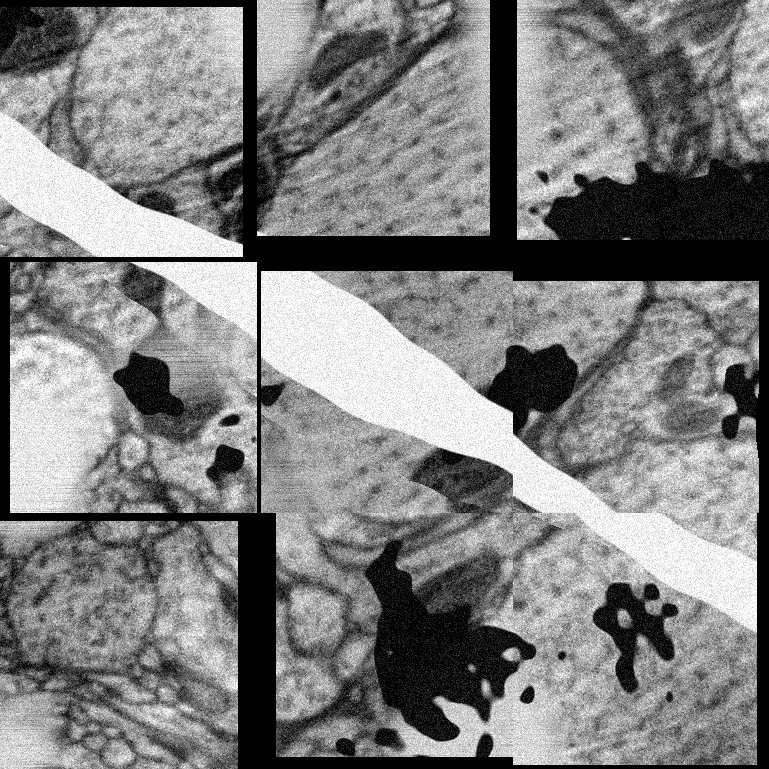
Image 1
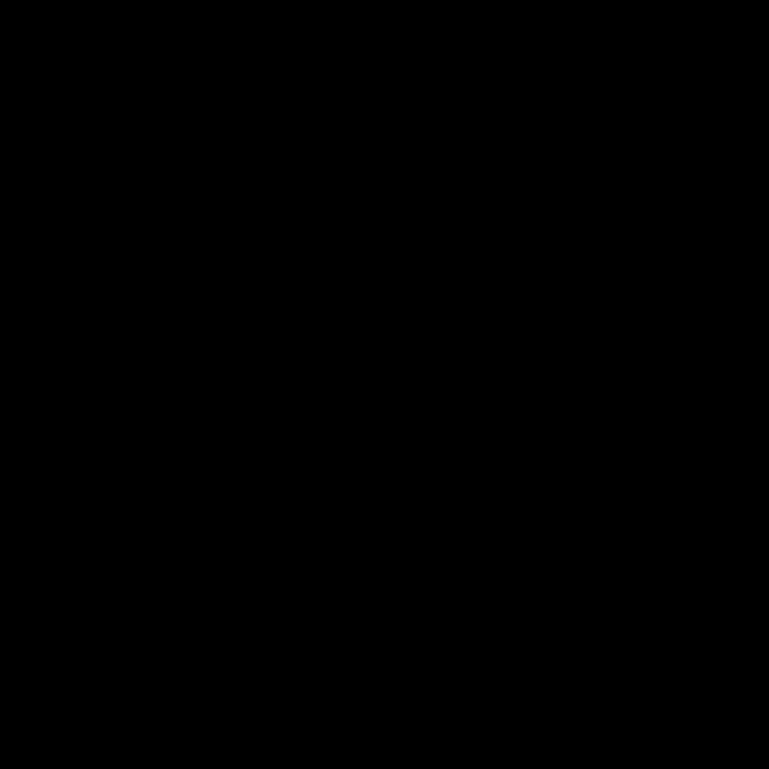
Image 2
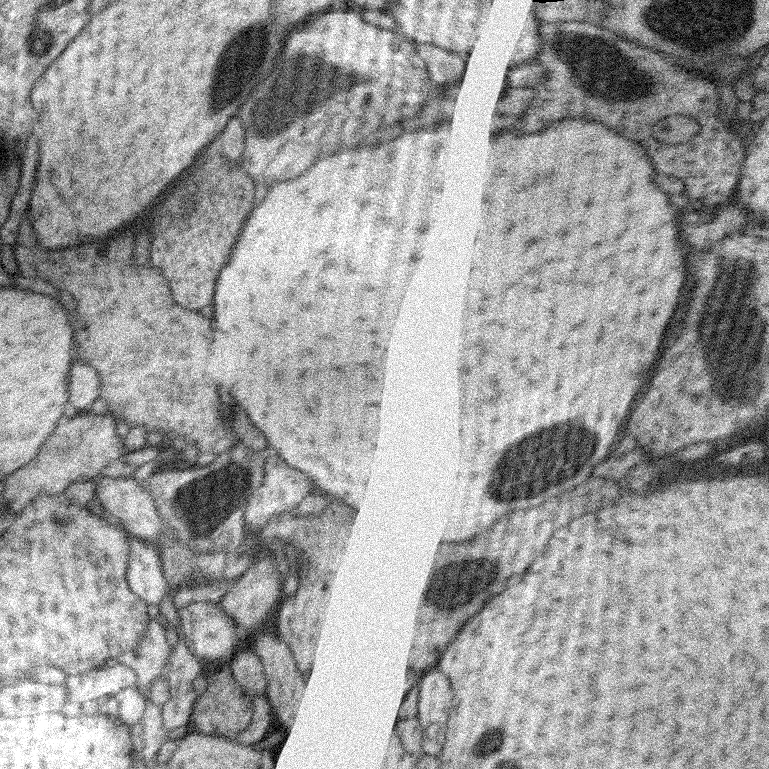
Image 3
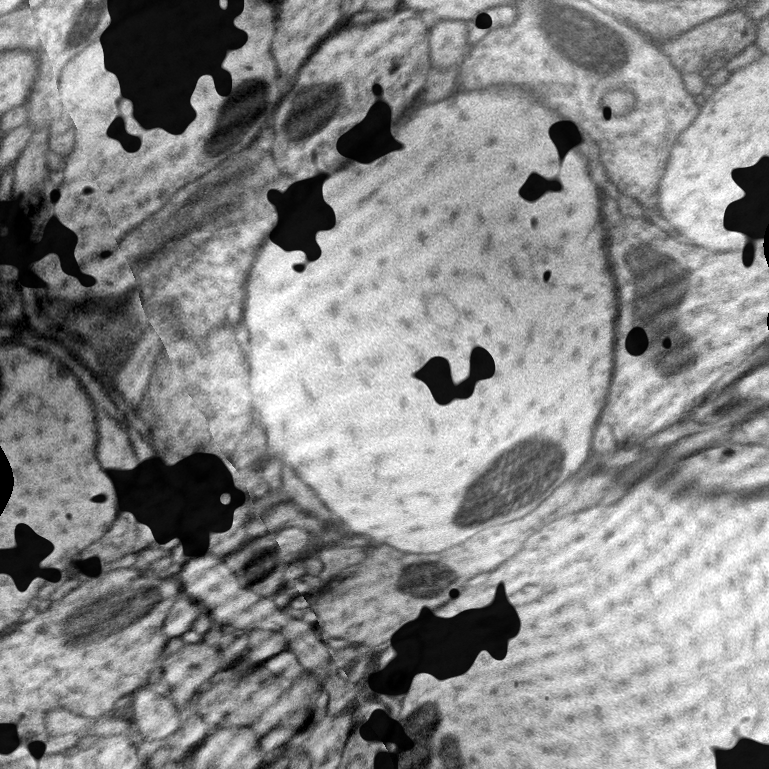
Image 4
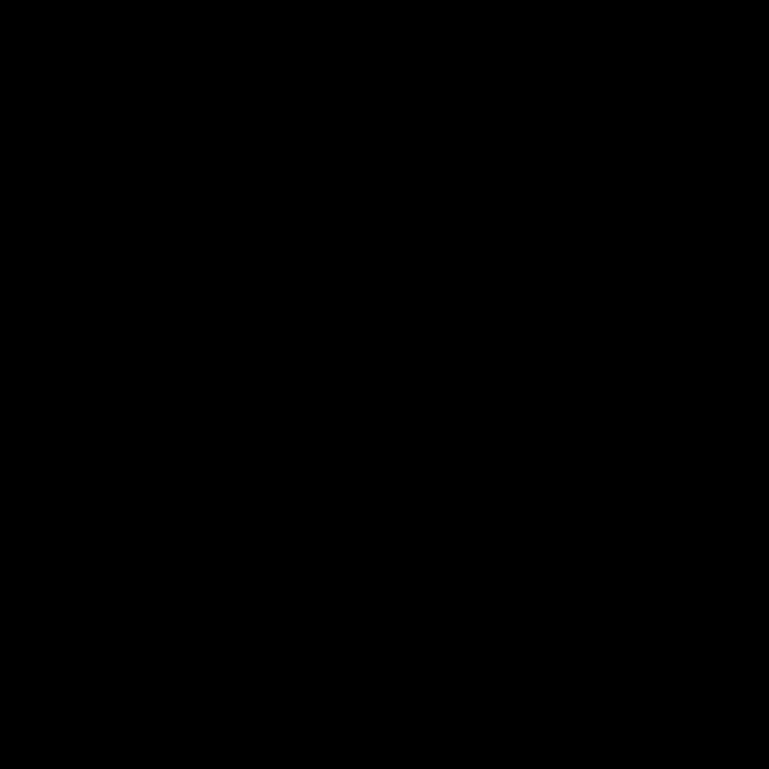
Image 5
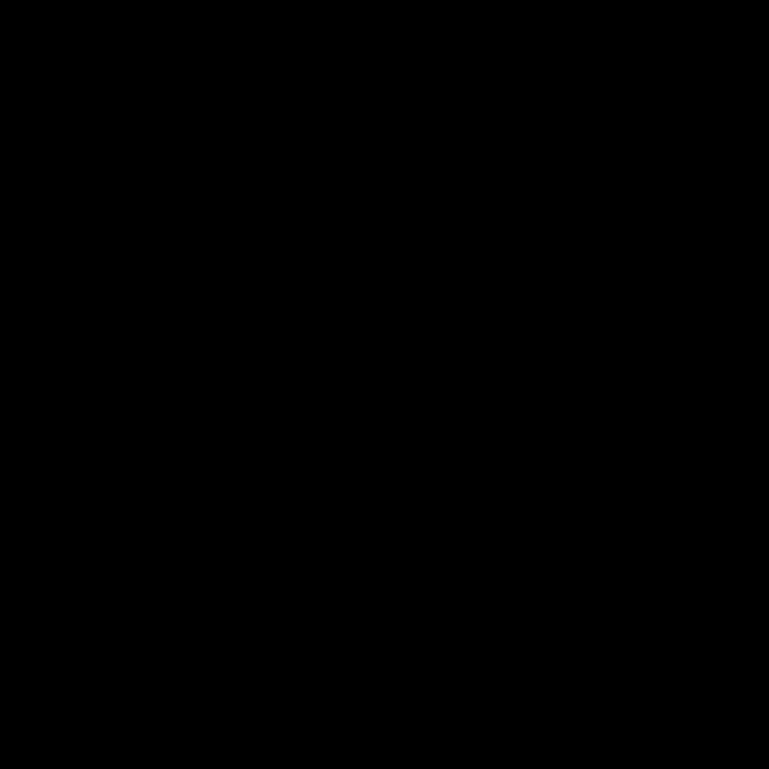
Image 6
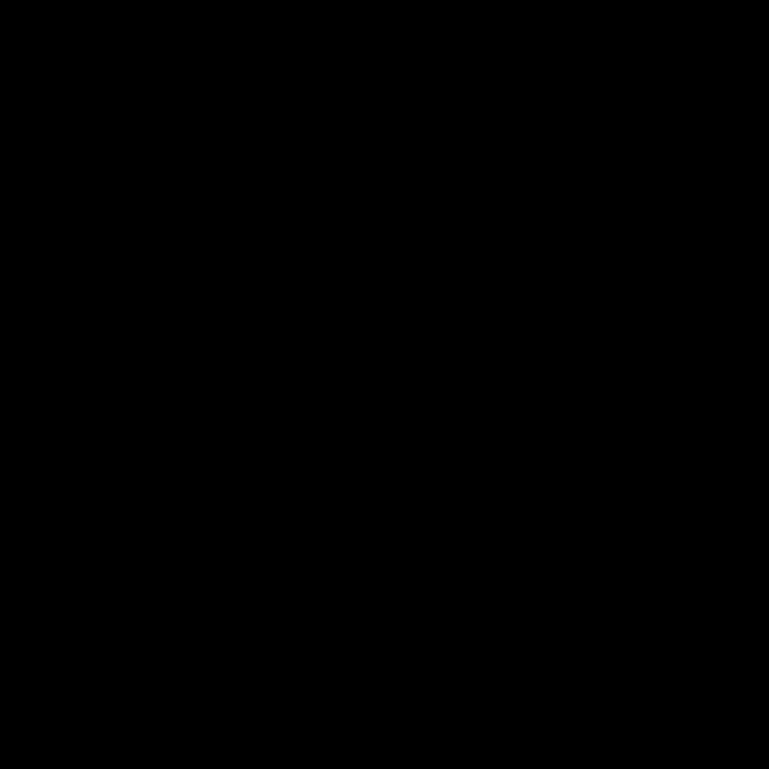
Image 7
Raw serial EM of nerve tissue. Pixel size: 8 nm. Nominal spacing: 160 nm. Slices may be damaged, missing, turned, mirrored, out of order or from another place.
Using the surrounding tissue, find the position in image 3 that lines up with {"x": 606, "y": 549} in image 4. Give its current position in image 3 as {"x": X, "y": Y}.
{"x": 653, "y": 558}

